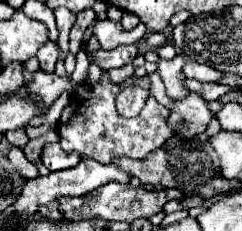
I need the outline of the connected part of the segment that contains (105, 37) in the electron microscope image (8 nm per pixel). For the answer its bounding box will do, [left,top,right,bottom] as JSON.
[93,19,147,49]

